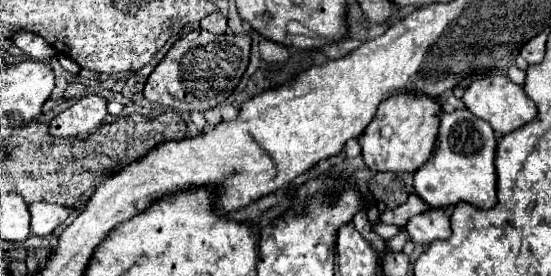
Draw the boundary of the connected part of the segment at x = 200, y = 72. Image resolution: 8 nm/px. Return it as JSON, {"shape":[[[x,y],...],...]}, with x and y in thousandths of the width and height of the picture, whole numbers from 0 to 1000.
{"shape":[[[367,101],[338,116],[316,152],[294,225],[269,275],[261,348],[272,370],[290,370],[298,384],[319,391],[323,406],[374,406],[392,391],[432,312],[454,217],[454,152],[454,130],[443,123],[392,130]]]}

